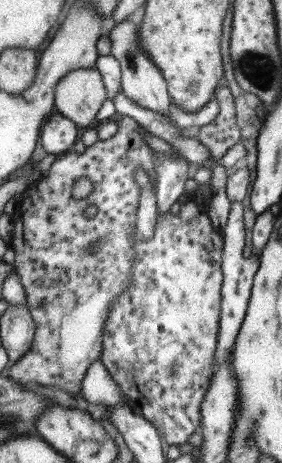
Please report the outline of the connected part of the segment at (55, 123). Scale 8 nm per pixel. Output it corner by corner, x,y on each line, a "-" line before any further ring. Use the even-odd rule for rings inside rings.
53,113
44,120
39,131
39,141
47,153
62,155
73,147
78,126
61,114

